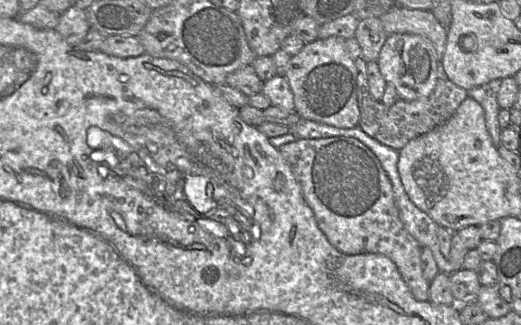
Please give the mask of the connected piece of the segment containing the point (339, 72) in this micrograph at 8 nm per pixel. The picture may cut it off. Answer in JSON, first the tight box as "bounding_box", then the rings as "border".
{"bounding_box":[285,37,359,128],"border":[[[341,37],[316,39],[290,60],[285,78],[294,97],[295,112],[305,120],[337,128],[354,128],[359,123],[357,69]]]}

